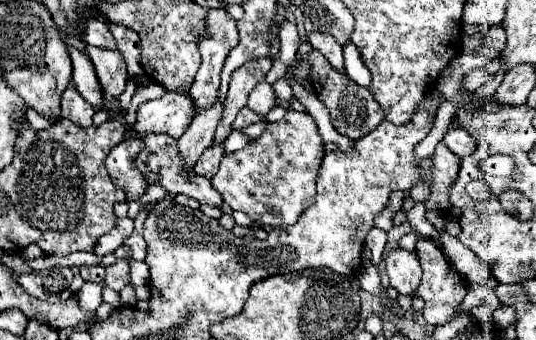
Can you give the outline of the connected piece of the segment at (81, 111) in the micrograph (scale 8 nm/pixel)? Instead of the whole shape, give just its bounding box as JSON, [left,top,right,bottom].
[62,88,96,128]

